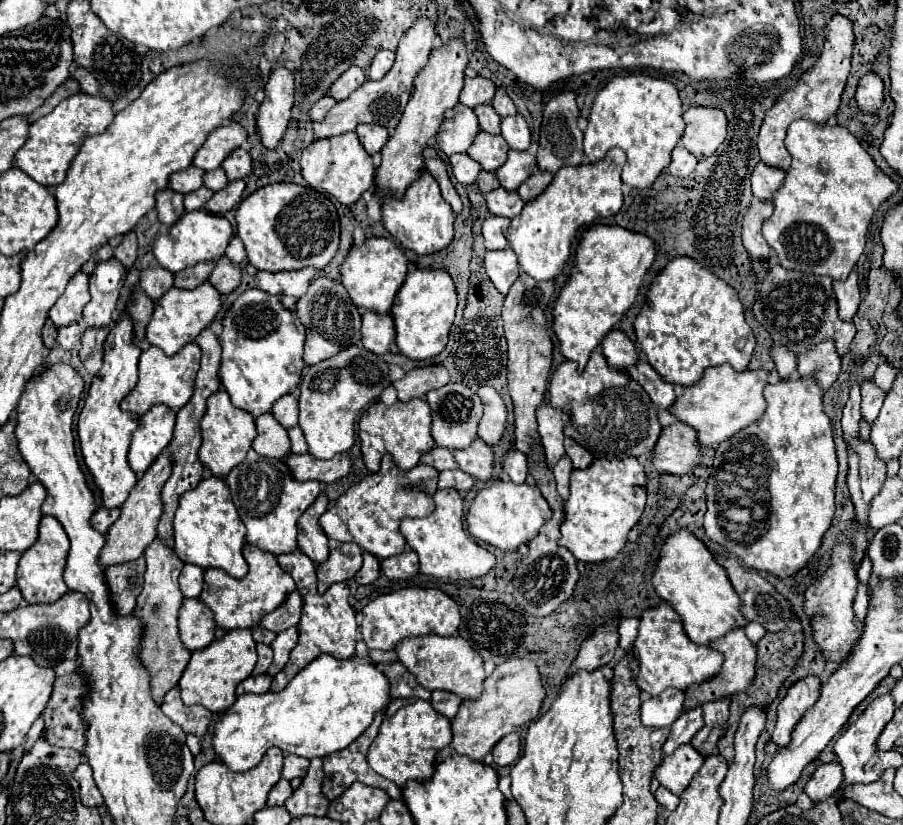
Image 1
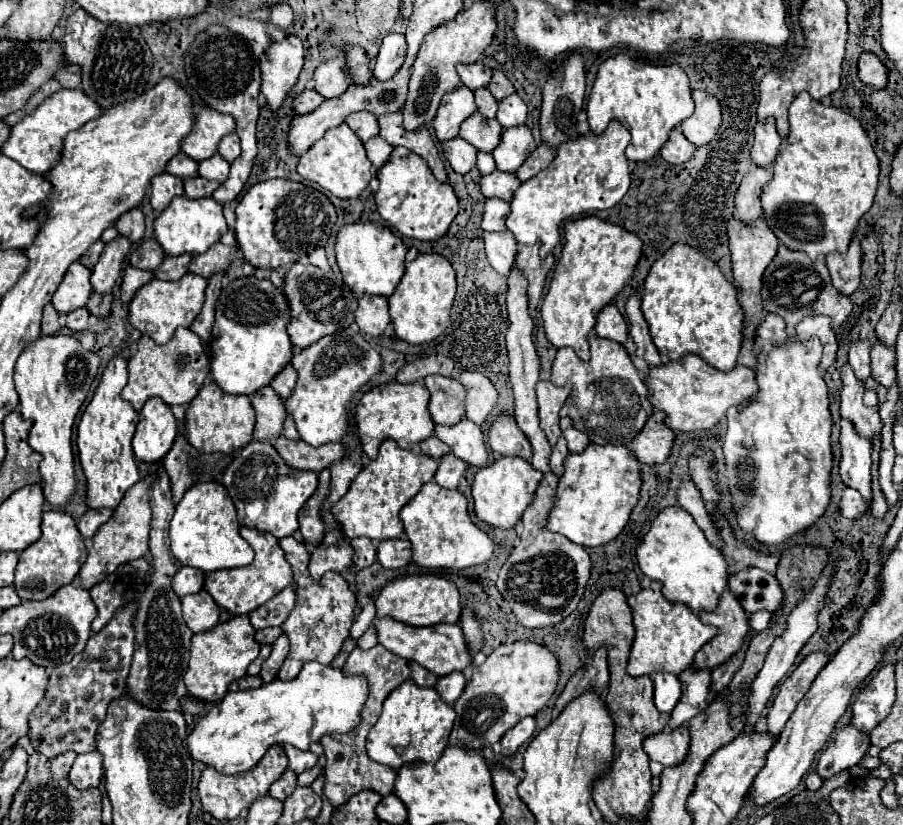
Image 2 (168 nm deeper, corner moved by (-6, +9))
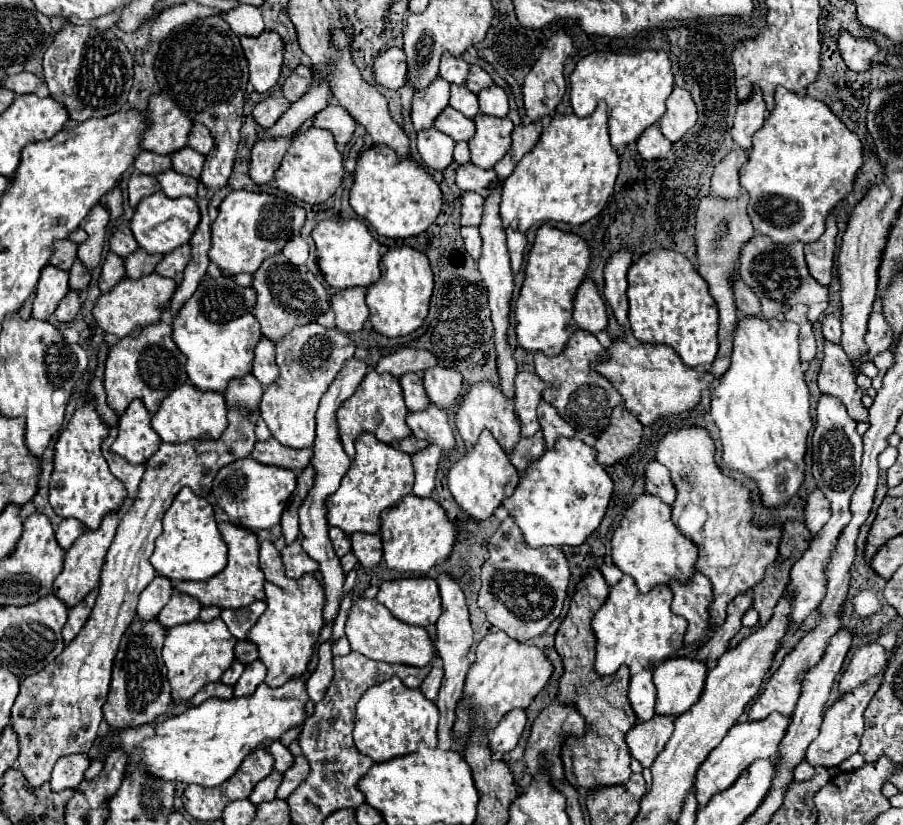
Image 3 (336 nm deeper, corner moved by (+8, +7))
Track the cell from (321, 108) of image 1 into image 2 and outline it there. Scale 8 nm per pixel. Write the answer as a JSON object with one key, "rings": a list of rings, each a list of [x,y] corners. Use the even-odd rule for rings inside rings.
{"rings":[[[305,90],[303,94],[299,94],[293,102],[293,108],[297,114],[307,114],[307,112],[313,112],[315,108],[321,106],[325,98],[321,94],[317,94],[317,90]]]}

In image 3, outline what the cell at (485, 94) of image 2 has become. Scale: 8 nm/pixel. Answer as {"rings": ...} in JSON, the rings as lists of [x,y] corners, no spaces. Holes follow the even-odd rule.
{"rings":[[[451,86],[451,98],[449,98],[449,106],[459,110],[463,116],[473,118],[475,114],[479,114],[479,104],[477,104],[477,96],[473,92],[469,92],[465,86]]]}

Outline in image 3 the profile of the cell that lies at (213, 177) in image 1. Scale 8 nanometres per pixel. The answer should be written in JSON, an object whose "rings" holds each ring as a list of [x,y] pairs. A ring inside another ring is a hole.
{"rings":[[[181,148],[179,152],[173,152],[171,154],[171,164],[173,164],[173,170],[185,174],[185,176],[193,176],[193,178],[199,178],[201,176],[201,168],[203,168],[203,162],[205,162],[205,156],[201,156],[199,152],[195,152],[193,148]]]}

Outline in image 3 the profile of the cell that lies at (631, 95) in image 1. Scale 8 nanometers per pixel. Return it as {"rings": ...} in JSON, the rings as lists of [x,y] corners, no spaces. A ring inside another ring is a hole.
{"rings":[[[643,50],[635,54],[591,52],[583,56],[569,76],[569,98],[577,116],[589,116],[599,100],[607,102],[611,144],[615,148],[633,144],[639,134],[665,114],[665,100],[673,90],[671,60],[663,50]]]}

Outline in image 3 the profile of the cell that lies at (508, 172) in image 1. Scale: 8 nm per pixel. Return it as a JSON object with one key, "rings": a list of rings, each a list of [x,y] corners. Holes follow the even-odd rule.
{"rings":[[[477,114],[473,118],[475,122],[475,134],[473,140],[469,140],[471,150],[471,162],[481,168],[493,168],[497,160],[501,160],[501,154],[509,150],[513,122],[503,116],[487,116]]]}

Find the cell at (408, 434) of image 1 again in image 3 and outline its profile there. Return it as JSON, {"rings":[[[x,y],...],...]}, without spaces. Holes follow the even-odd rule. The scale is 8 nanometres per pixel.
{"rings":[[[371,370],[363,378],[363,382],[355,390],[355,394],[341,404],[341,408],[337,410],[335,416],[337,416],[337,428],[339,428],[339,438],[341,438],[343,450],[351,458],[355,456],[353,442],[361,432],[375,432],[377,438],[385,444],[391,444],[393,440],[401,440],[407,434],[411,434],[409,426],[405,424],[407,408],[403,402],[403,392],[401,392],[399,380],[395,376],[389,376],[389,374],[377,374],[375,370]],[[377,414],[381,416],[381,422],[377,422]]]}

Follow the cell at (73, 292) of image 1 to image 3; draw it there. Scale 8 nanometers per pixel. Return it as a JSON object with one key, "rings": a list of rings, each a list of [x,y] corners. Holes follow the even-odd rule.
{"rings":[[[47,264],[41,270],[37,288],[35,288],[35,300],[33,300],[33,318],[37,320],[49,320],[57,308],[57,304],[63,300],[63,296],[69,290],[69,274]]]}

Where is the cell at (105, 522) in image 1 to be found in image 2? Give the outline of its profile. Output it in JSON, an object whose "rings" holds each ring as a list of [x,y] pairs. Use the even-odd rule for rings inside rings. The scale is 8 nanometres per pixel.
{"rings":[[[111,508],[87,510],[87,512],[81,516],[77,528],[79,528],[79,532],[81,532],[83,538],[91,538],[91,536],[95,536],[95,532],[97,532],[111,516],[113,516],[113,510],[111,510]]]}

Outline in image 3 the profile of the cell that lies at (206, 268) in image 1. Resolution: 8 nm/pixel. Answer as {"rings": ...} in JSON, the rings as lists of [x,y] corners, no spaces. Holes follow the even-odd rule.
{"rings":[[[137,248],[135,252],[131,252],[125,258],[125,270],[129,278],[139,278],[139,276],[147,276],[153,272],[153,264],[157,264],[157,260],[161,260],[161,256],[157,254],[147,254],[143,248]]]}

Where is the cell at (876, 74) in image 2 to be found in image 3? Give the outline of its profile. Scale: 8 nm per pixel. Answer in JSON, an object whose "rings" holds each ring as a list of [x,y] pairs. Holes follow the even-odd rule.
{"rings":[[[841,30],[837,44],[839,44],[839,52],[845,64],[857,72],[867,70],[873,62],[873,56],[879,52],[873,38],[855,38],[847,30]]]}

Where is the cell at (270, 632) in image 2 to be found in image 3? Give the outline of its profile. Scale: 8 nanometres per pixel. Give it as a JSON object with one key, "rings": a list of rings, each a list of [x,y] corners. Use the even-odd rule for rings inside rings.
{"rings":[[[241,640],[235,644],[235,660],[239,660],[241,664],[251,664],[253,660],[257,660],[257,646],[249,644],[247,640]]]}

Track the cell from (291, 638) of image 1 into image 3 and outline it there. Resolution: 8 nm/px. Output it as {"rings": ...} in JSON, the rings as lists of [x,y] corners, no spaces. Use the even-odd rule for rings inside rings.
{"rings":[[[255,660],[253,664],[249,664],[245,668],[245,672],[241,674],[239,682],[233,686],[233,696],[241,698],[241,696],[251,696],[255,692],[255,688],[265,680],[265,666],[261,664],[261,660]]]}

